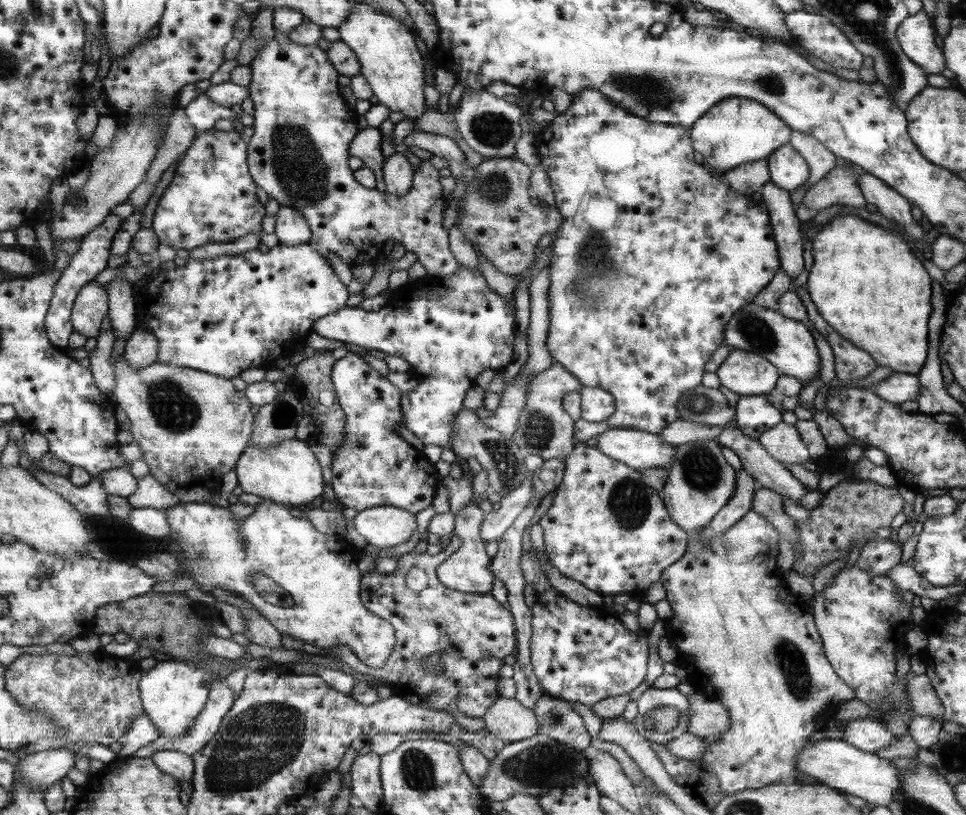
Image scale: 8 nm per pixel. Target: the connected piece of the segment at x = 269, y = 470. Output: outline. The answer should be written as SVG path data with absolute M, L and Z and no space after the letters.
M288 439L281 442L276 449L268 451L260 451L253 444L248 444L234 470L239 480L238 485L243 492L256 494L280 505L317 505L322 500L326 484L322 479L322 466L310 447L306 441L300 439Z

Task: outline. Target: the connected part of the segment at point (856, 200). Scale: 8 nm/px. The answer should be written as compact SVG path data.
M844 161L836 165L822 180L804 192L802 206L808 210L824 210L834 204L866 208L866 199L858 187L856 165Z

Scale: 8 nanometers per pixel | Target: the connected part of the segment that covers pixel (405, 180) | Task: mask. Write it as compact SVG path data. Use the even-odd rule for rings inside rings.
M394 153L383 162L383 179L386 192L400 197L414 186L415 169L403 153Z

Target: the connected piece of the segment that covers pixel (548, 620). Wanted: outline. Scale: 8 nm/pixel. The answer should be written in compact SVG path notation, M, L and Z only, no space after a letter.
M533 547L521 550L519 569L528 586L537 594L537 601L531 608L532 636L531 661L536 678L547 696L554 699L563 698L568 702L580 702L586 706L594 706L597 702L610 696L618 696L632 692L647 676L647 662L650 646L647 638L626 628L620 618L600 609L585 607L566 595L549 581L547 572L541 567L539 554Z

